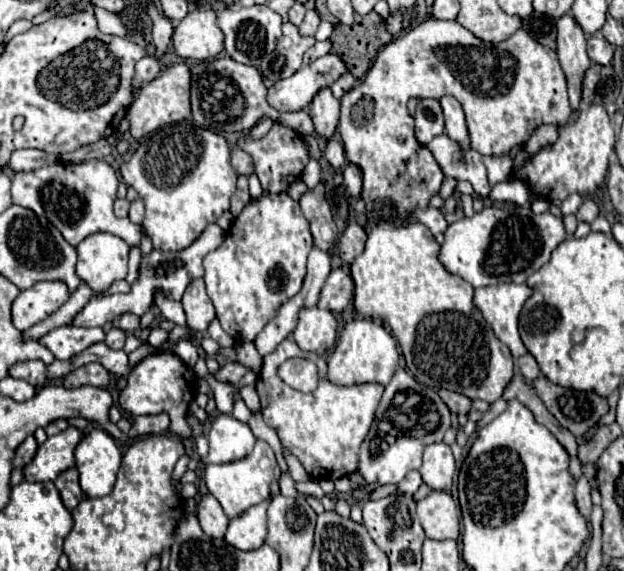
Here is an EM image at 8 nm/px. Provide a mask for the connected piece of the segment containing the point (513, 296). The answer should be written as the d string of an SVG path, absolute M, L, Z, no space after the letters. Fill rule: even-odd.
M501 283L475 289L475 307L483 313L495 337L499 337L499 341L503 341L511 349L513 357L521 357L527 353L519 337L517 317L529 295L531 289L527 285L515 283Z

